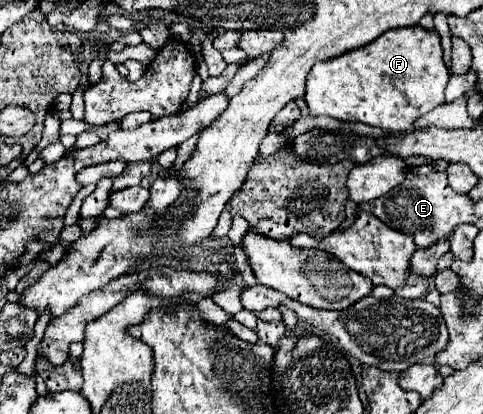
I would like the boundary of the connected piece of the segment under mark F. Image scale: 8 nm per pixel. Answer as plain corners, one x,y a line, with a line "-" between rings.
405,26
405,28
393,28
393,30
387,30
383,32
377,40
365,44
365,48
355,48
353,52
345,52
341,56
335,56
333,60
323,60
323,62
317,62
309,76
307,76
307,92
305,92
305,102
309,106
309,112
313,116
319,116
319,114
325,114
325,116
333,116
337,120
345,120
345,122
363,122
363,124
369,124
369,126
379,126
379,128
385,128
385,130
393,130
393,132
407,132
411,130
413,122
417,118
421,118
423,114
427,114
429,110
433,110
435,106
443,104
445,102
445,86
449,82
451,74
443,62
443,48
441,48
441,38
437,34
437,30
425,30
421,26

